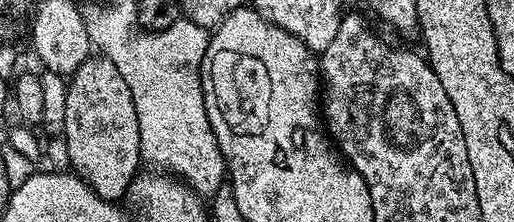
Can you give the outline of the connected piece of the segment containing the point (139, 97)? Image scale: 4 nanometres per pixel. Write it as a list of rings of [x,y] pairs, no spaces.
[[[186,17],[174,21],[169,27],[160,30],[141,29],[139,23],[129,23],[127,35],[117,35],[117,41],[105,45],[100,54],[109,58],[121,73],[131,91],[137,121],[139,123],[140,151],[142,160],[171,173],[183,177],[201,195],[213,194],[225,179],[227,168],[220,144],[209,123],[205,111],[201,73],[205,51],[208,49],[210,34]]]

